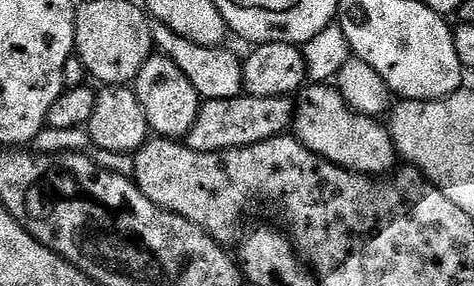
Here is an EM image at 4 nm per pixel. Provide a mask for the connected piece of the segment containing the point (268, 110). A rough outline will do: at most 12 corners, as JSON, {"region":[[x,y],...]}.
{"region":[[291,96],[207,99],[184,137],[194,152],[285,134]]}

